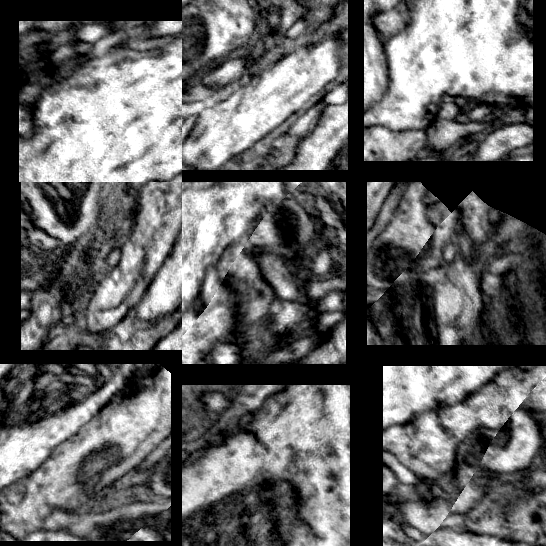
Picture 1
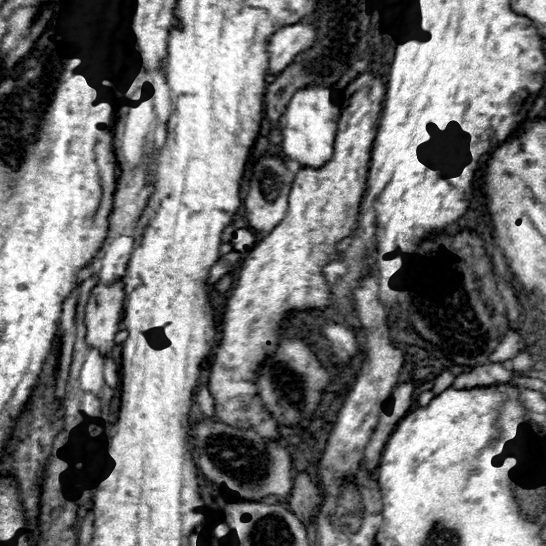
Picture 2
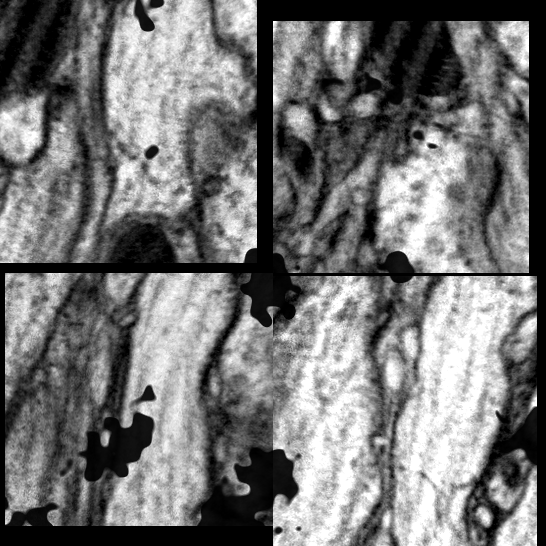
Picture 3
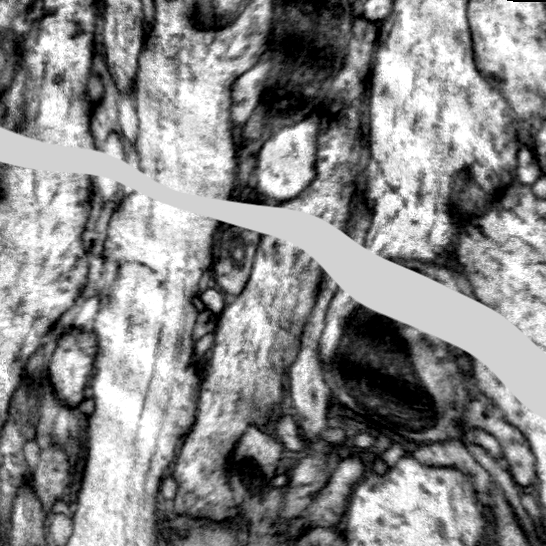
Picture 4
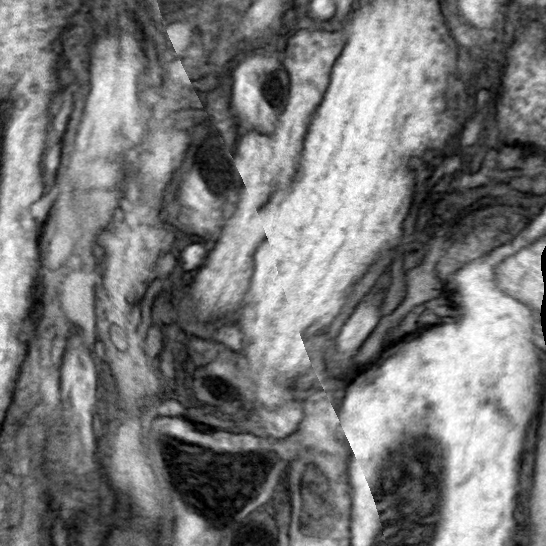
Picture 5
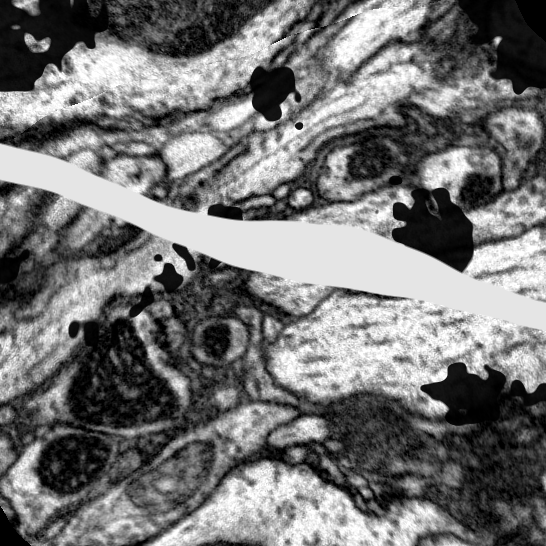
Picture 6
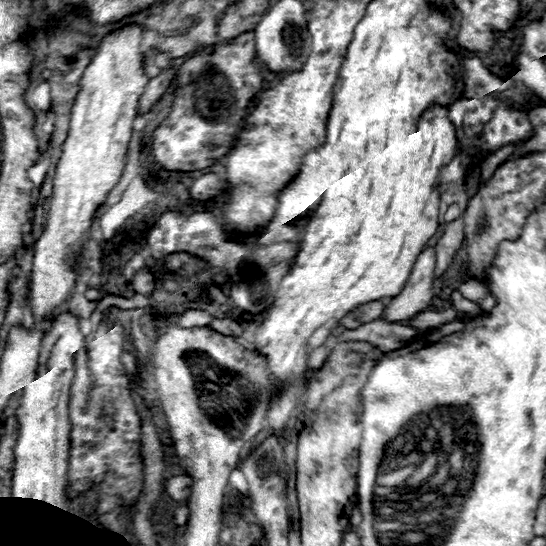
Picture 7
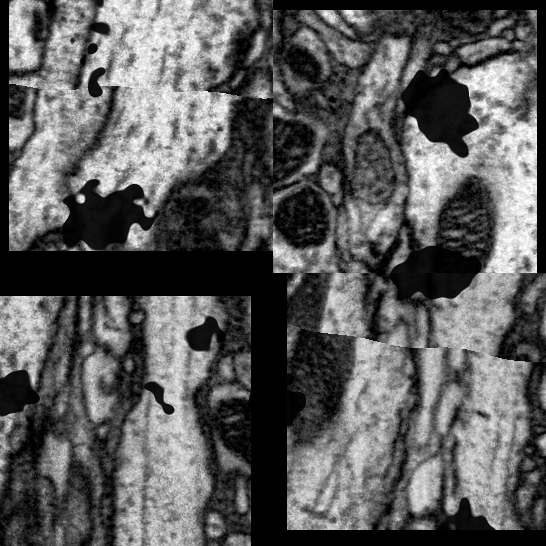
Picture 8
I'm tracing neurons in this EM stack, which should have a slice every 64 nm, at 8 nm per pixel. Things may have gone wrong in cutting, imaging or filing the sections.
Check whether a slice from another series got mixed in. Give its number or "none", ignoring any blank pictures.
none

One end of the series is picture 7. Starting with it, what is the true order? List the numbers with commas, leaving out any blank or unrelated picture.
7, 1, 5, 6, 8, 2, 4, 3

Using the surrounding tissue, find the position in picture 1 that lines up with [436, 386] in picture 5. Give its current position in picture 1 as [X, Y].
[497, 52]

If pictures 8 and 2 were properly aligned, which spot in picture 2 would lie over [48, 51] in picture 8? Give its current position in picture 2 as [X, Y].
[339, 138]

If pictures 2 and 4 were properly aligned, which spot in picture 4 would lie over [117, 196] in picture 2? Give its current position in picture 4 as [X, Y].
[84, 264]

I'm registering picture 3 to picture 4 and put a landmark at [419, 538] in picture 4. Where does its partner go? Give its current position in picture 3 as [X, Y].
[437, 206]

